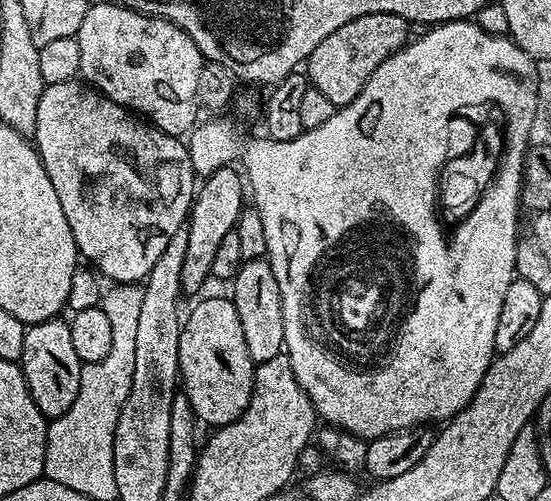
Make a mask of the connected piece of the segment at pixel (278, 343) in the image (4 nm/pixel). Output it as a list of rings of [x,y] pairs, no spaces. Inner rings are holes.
[[[248,260],[242,263],[240,270],[232,281],[232,299],[236,306],[236,314],[240,314],[240,327],[244,330],[244,342],[248,346],[248,354],[255,365],[268,362],[268,358],[276,358],[284,352],[284,318],[280,306],[280,286],[276,286],[276,274],[272,274],[269,260]]]

